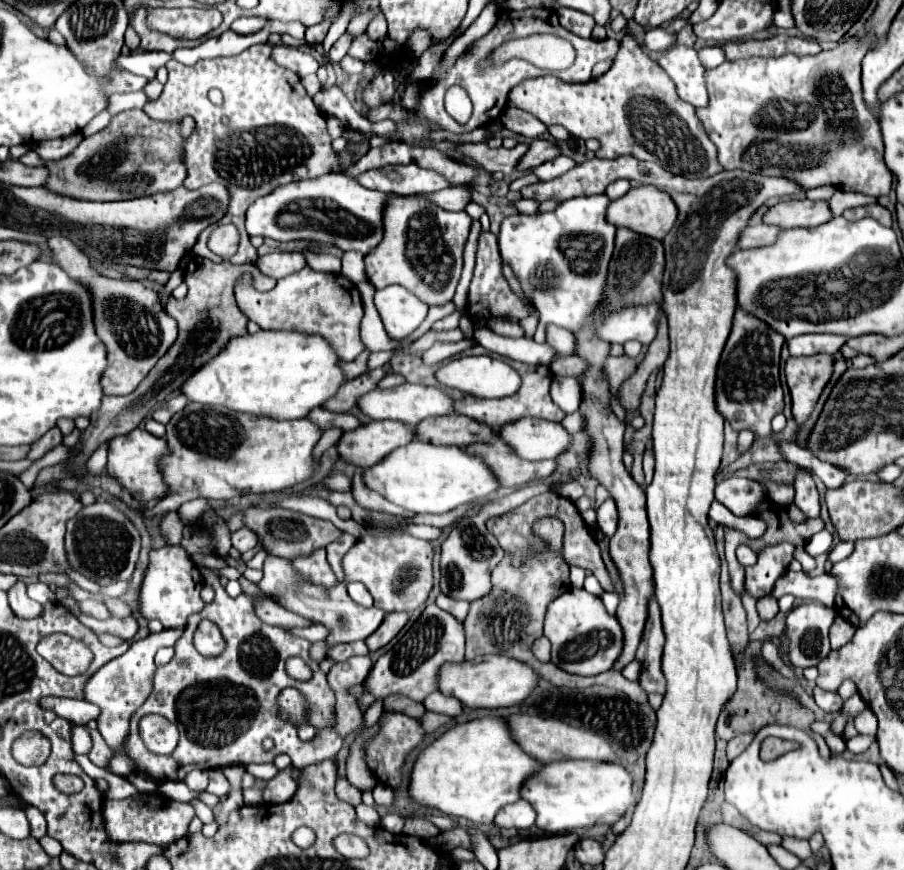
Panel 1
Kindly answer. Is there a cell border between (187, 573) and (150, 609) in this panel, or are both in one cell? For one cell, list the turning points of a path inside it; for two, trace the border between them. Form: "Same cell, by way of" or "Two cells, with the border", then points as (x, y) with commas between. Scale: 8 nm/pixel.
Same cell, by way of (187, 577), (178, 590)

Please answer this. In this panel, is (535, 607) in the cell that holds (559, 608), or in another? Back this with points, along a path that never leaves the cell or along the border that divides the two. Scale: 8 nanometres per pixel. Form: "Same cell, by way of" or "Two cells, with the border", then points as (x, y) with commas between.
Two cells, with the border (543, 636), (543, 624), (545, 623), (545, 614), (548, 605), (554, 599), (560, 597), (560, 595), (567, 593), (571, 588)

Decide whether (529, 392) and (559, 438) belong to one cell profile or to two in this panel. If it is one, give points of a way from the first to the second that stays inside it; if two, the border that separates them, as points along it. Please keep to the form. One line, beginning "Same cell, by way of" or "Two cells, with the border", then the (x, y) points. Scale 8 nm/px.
Two cells, with the border (499, 428), (508, 425), (508, 423), (515, 423), (523, 418), (540, 418), (548, 419), (548, 421), (562, 422)

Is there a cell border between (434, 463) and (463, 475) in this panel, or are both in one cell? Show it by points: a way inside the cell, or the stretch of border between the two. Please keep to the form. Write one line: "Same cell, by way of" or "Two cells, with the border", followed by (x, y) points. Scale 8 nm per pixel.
Same cell, by way of (449, 465)

